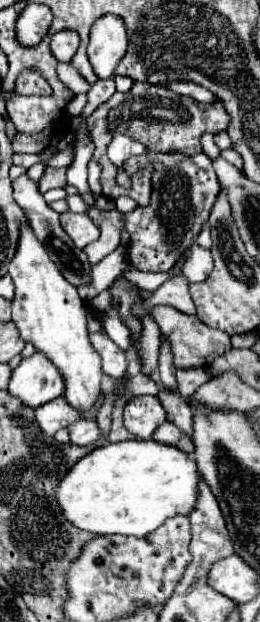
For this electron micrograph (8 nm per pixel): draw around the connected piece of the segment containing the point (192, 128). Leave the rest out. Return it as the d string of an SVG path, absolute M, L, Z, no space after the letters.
M133 83L131 91L115 93L109 101L99 105L91 113L91 117L87 119L87 131L89 131L89 137L95 145L93 159L101 165L101 179L99 181L101 181L101 187L103 187L103 195L107 195L109 199L115 199L119 195L127 195L127 197L135 199L137 205L147 205L149 193L151 193L149 161L145 161L143 157L129 159L123 165L123 169L131 173L131 181L133 181L131 189L121 189L119 185L115 185L115 165L107 157L107 145L111 143L113 135L119 135L119 133L129 135L131 139L139 139L141 143L145 143L149 149L163 151L163 153L181 151L185 155L195 155L195 153L201 151L199 137L205 131L221 133L221 131L227 129L227 123L229 123L229 115L225 113L221 101L217 101L213 105L193 103L193 99L177 95L163 85Z

